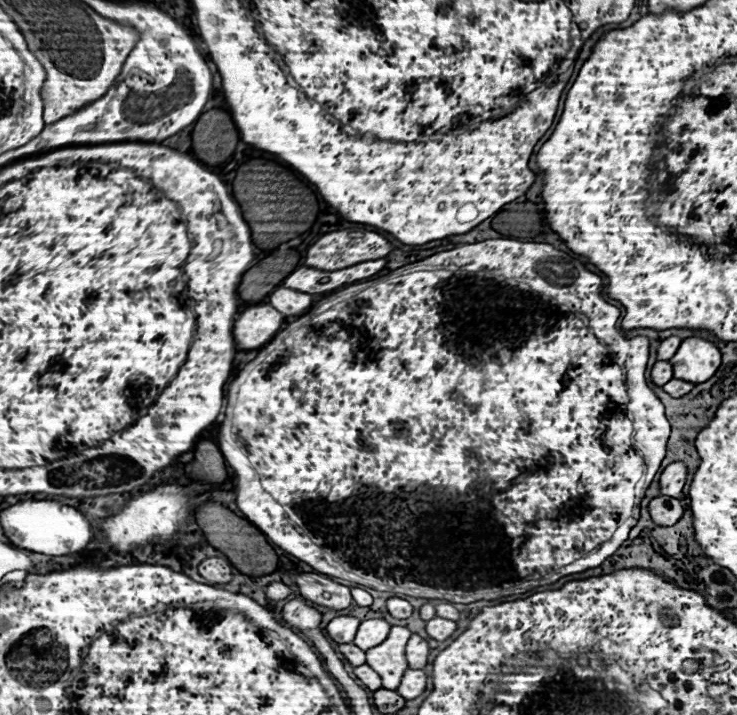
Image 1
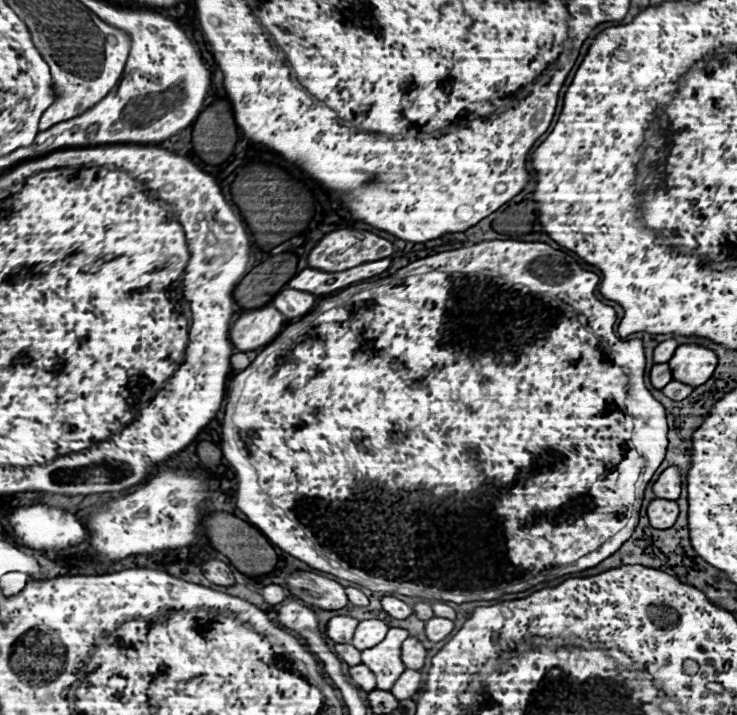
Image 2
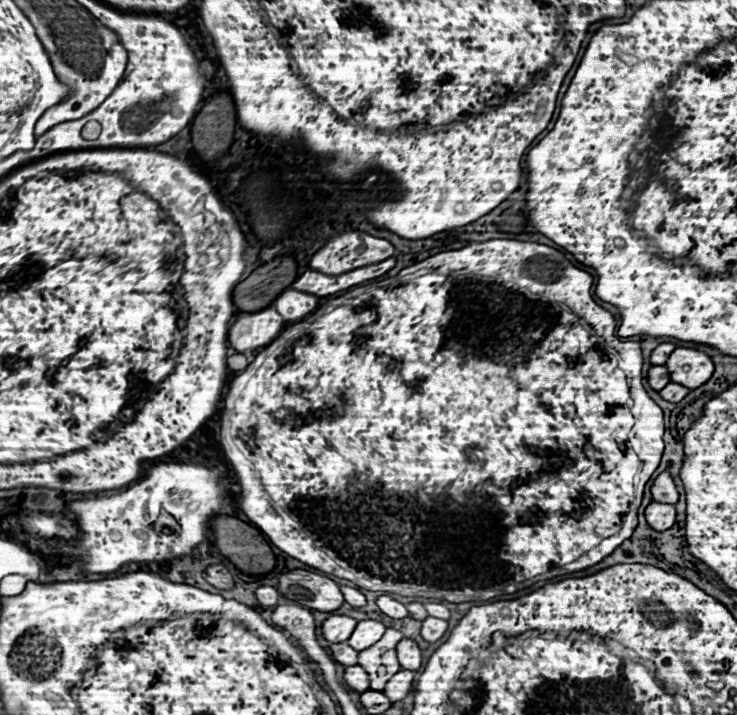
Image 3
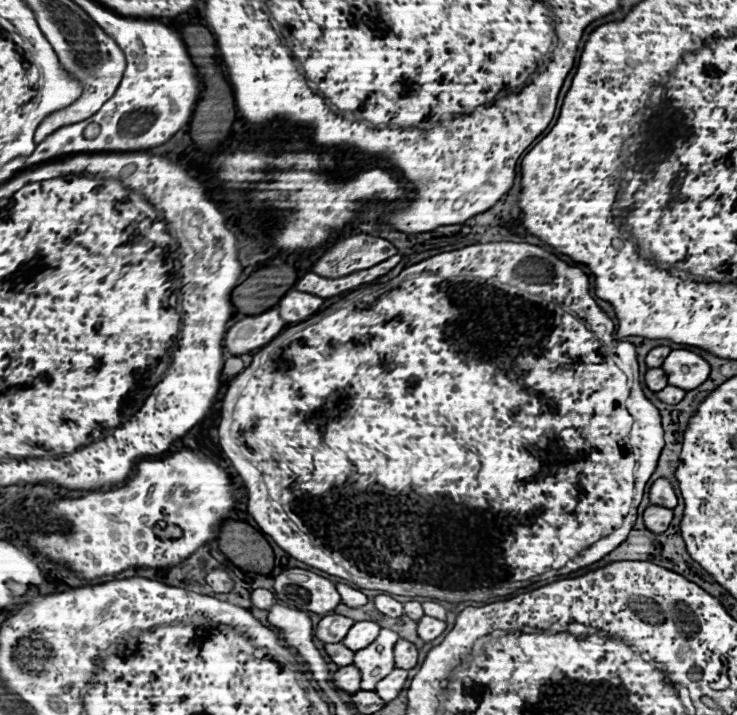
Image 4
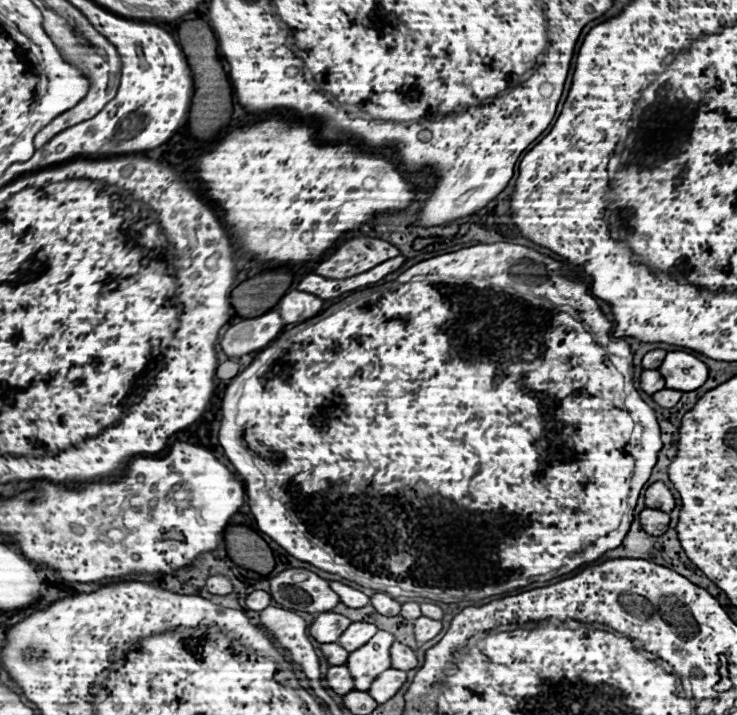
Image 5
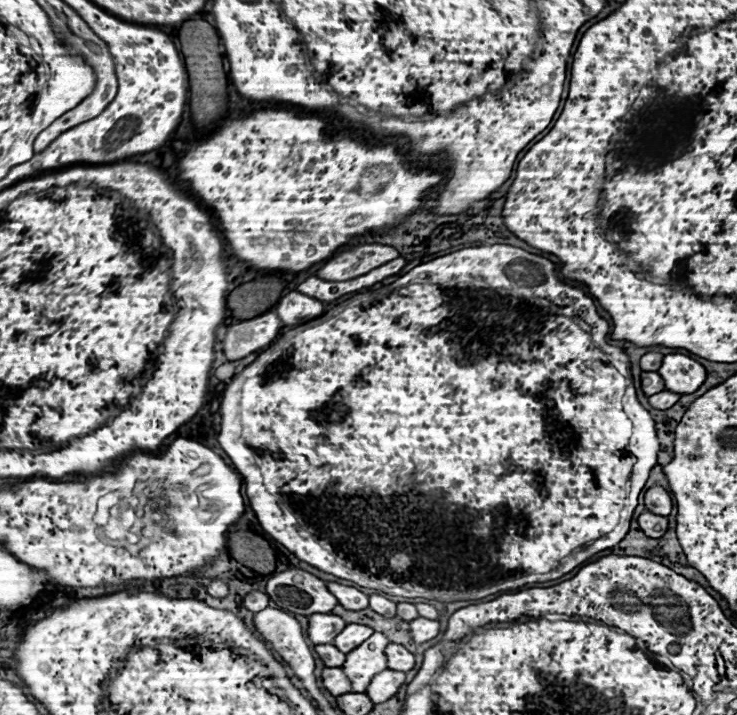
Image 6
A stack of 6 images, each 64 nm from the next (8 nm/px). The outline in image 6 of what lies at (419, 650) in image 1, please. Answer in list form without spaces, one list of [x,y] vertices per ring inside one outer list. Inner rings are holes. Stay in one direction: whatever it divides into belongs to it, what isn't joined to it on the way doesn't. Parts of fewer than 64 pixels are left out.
[[[388,644],[386,656],[388,656],[388,668],[390,668],[390,670],[408,672],[408,670],[412,670],[414,664],[416,664],[412,652],[408,652],[408,650],[406,650],[404,646],[400,646],[400,644]]]

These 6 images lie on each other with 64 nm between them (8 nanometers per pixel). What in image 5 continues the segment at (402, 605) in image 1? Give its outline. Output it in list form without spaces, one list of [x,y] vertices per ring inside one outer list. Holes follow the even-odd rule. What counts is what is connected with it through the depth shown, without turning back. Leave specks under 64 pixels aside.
[[[374,594],[372,596],[372,606],[376,608],[376,612],[380,612],[384,616],[398,616],[400,614],[400,608],[402,608],[400,602],[392,600],[386,594]]]

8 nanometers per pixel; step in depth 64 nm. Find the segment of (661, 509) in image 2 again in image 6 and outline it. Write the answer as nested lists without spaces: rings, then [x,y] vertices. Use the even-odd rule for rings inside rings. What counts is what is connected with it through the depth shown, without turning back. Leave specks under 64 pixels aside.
[[[642,512],[638,518],[638,524],[646,536],[662,536],[668,528],[668,518],[652,514],[652,512]]]

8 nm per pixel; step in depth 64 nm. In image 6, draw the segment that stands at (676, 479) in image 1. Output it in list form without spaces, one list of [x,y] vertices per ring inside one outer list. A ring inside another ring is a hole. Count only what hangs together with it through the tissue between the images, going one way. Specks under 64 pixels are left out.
[[[662,486],[648,488],[644,494],[644,504],[646,504],[646,510],[656,512],[660,516],[668,516],[672,510],[672,498]]]

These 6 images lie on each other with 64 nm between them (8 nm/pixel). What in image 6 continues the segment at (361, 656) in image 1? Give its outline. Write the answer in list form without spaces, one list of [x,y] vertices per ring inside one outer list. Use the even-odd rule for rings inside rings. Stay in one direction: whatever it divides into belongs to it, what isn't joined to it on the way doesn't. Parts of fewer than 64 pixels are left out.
[[[318,644],[318,646],[314,646],[314,650],[322,658],[322,662],[326,666],[332,666],[332,668],[334,666],[342,666],[344,660],[346,660],[346,654],[340,652],[338,648],[334,648],[334,644]]]

